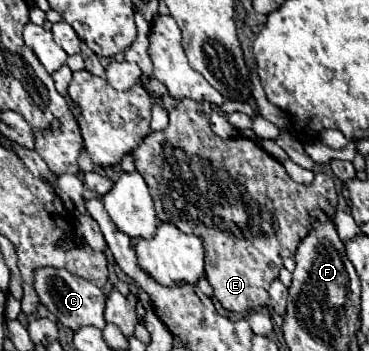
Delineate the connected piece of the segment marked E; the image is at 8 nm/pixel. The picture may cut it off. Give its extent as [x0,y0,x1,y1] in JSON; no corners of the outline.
[133,99,337,311]

